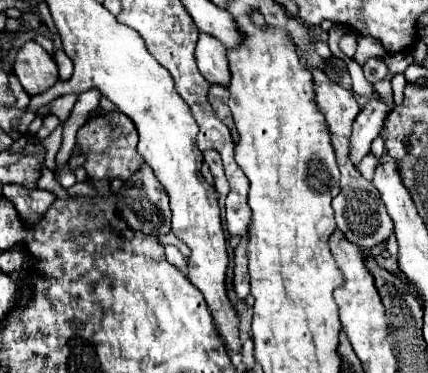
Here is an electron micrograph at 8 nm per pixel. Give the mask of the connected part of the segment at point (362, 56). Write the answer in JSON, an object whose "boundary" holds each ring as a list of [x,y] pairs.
{"boundary":[[[359,37],[359,45],[357,51],[353,55],[353,61],[359,65],[365,65],[367,59],[371,57],[385,57],[385,49],[379,45],[379,41],[375,41],[373,37]]]}

